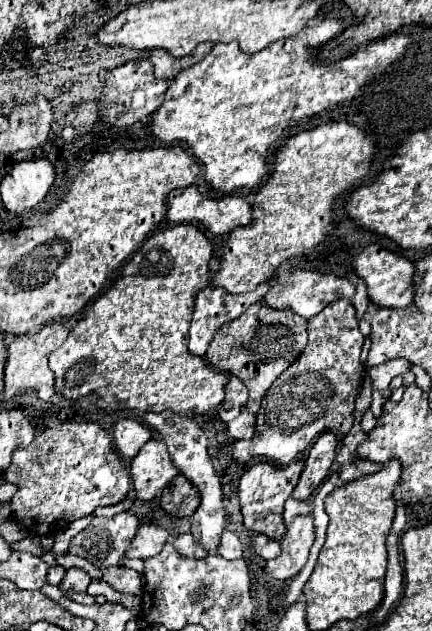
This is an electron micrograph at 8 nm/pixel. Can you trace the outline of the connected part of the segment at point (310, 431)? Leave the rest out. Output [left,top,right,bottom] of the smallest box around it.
[233,302,363,466]

